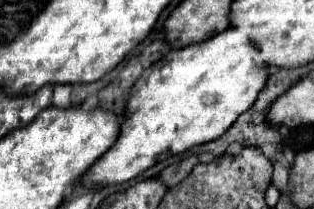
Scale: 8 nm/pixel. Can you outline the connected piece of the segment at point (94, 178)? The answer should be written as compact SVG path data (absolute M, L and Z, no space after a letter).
M229 27L227 31L217 33L215 37L205 39L201 43L191 43L181 49L169 49L169 53L163 59L159 59L157 63L143 71L143 75L129 91L127 119L121 125L121 135L117 143L83 175L81 183L85 185L123 183L155 165L155 161L163 161L169 155L183 153L195 145L209 143L221 137L237 121L241 113L251 109L251 105L263 91L271 70L279 68L287 67L273 67L271 63L267 63L265 49L255 47L247 31L235 27Z

